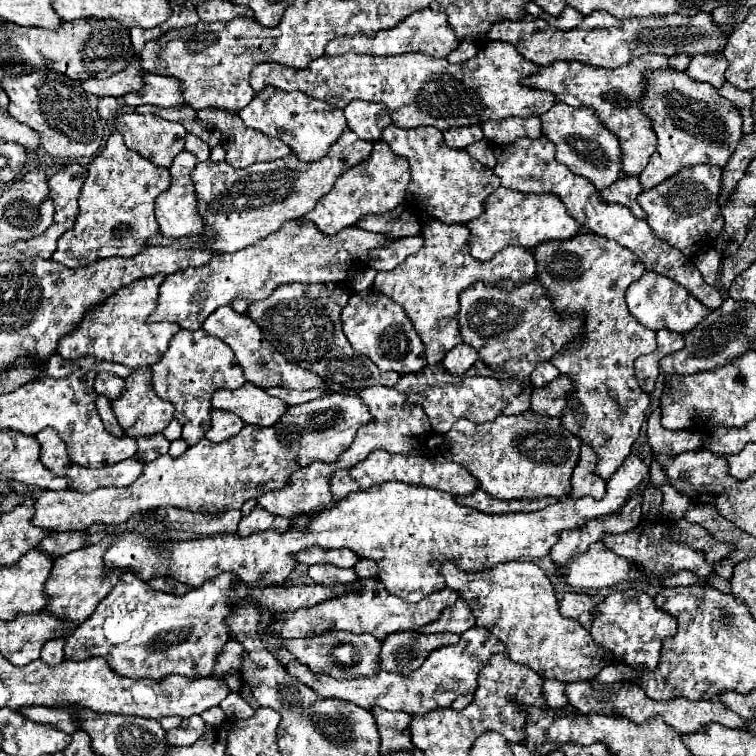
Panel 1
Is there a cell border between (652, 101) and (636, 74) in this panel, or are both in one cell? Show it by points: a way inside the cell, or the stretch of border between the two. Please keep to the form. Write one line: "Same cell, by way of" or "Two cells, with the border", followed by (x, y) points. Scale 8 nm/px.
Two cells, with the border (654, 129), (651, 120), (643, 113), (643, 110), (640, 110), (640, 100), (642, 100), (645, 89), (647, 89), (647, 73), (656, 70), (666, 70)

